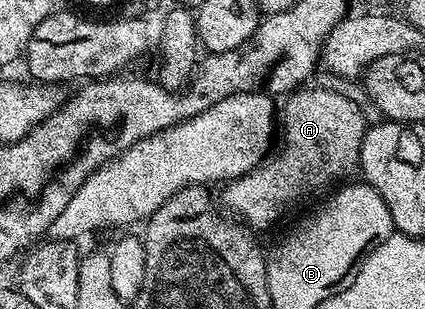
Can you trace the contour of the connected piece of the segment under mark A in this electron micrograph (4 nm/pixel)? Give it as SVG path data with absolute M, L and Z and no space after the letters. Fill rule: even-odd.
M299 88L285 99L286 102L280 106L280 138L282 134L282 147L278 154L271 153L254 170L247 174L240 175L236 179L227 181L221 187L222 202L231 210L229 213L235 219L241 220L251 231L266 230L269 226L274 226L286 214L286 209L293 202L298 202L301 198L306 198L309 194L314 194L317 190L322 190L325 186L333 187L337 178L342 178L345 174L355 173L358 166L358 157L362 140L368 129L368 121L362 115L362 110L355 103L353 97L340 95L338 91L323 90L314 88L306 90Z

